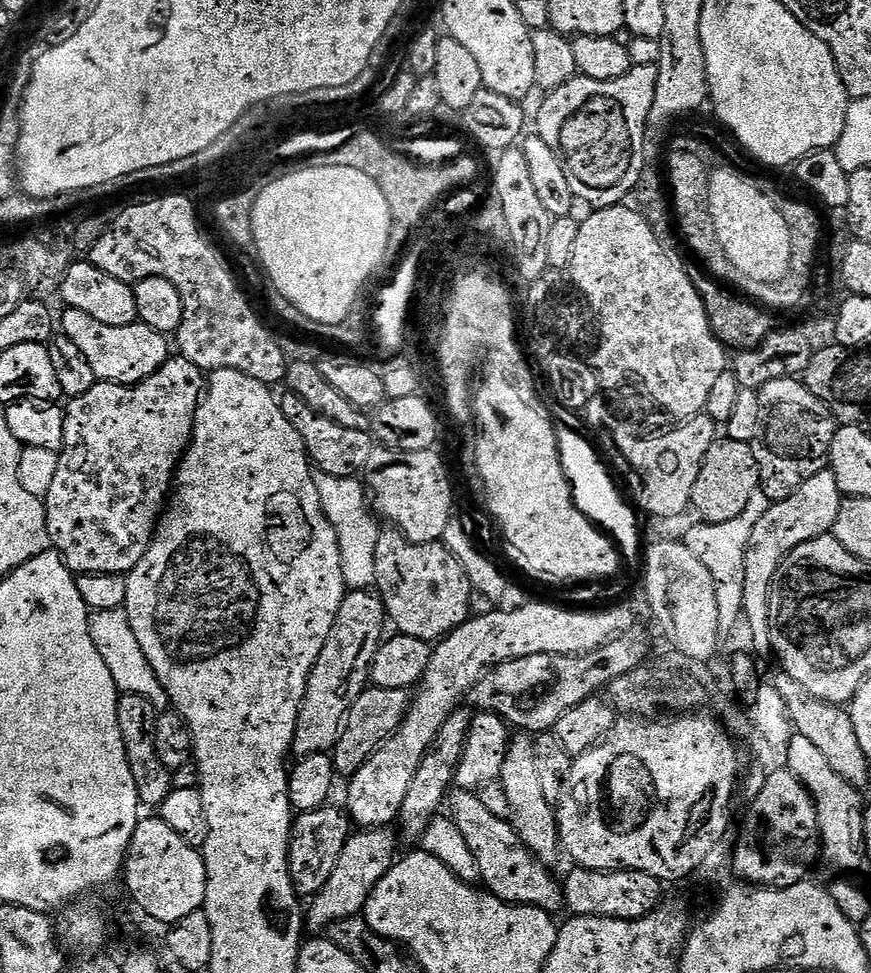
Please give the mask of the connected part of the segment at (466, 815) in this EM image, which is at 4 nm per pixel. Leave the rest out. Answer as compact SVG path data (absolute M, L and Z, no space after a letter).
M456 788L449 792L446 812L451 820L456 823L458 830L462 830L462 838L466 838L470 850L476 855L480 880L483 887L492 895L497 896L500 900L505 900L507 904L526 904L529 908L542 908L549 914L556 914L560 907L561 909L565 907L564 889L561 881L556 881L552 877L553 869L549 865L543 864L541 860L536 859L535 854L525 846L522 838L509 821L498 818L495 814L490 814L490 810L486 810L486 806L482 806L479 795L475 791L467 788Z

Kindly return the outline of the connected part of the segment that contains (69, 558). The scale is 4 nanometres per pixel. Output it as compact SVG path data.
M176 354L150 378L146 378L140 384L125 386L97 382L93 388L86 390L86 394L73 396L67 401L68 404L64 408L64 447L58 453L60 457L58 474L54 474L54 482L44 500L44 513L48 523L48 538L51 547L60 553L64 559L64 565L73 574L119 576L131 572L134 566L138 566L138 562L142 562L142 558L156 534L156 526L160 523L160 517L165 511L166 501L173 491L176 469L180 467L181 459L187 452L189 444L192 443L192 427L196 424L196 412L200 409L200 401L205 391L206 373L198 366L194 366L194 362Z

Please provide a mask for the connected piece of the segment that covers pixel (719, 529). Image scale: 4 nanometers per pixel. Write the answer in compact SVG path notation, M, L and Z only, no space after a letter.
M761 491L756 492L754 498L750 498L749 504L746 505L746 510L742 510L742 514L738 514L738 518L730 518L730 522L718 522L717 524L696 522L696 525L685 536L682 536L682 543L688 547L690 554L696 555L698 562L702 562L702 566L706 566L706 570L710 570L710 578L714 578L721 633L728 634L736 624L739 625L743 617L742 582L746 578L746 550L750 546L750 534L754 534L754 526L758 526L758 521L762 518L762 514L766 514L768 507L770 507L770 501L766 498L766 494Z

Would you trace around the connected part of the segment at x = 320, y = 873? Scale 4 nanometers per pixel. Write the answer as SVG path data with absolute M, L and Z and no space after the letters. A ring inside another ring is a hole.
M335 806L319 808L313 812L302 812L295 817L292 825L292 841L288 847L288 868L292 872L292 885L301 897L317 896L330 882L330 874L338 866L338 858L350 835L350 820ZM341 812L341 813L340 813Z

